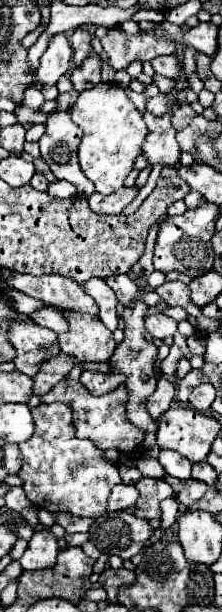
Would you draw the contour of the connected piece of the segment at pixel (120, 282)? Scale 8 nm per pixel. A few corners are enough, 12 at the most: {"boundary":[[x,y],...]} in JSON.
{"boundary":[[128,274],[112,276],[106,284],[118,302],[128,306],[142,300],[148,308],[158,306],[160,296],[146,292]]}

